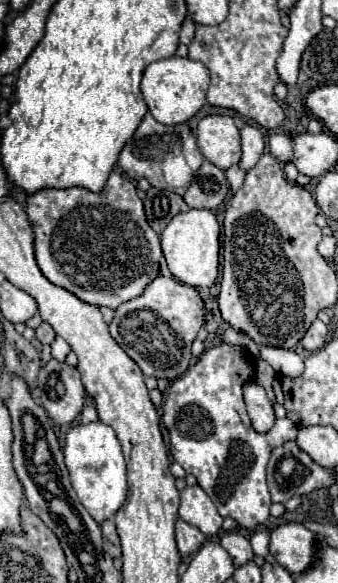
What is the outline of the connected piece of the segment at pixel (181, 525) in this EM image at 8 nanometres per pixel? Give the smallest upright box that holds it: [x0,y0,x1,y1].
[175,520,205,556]

